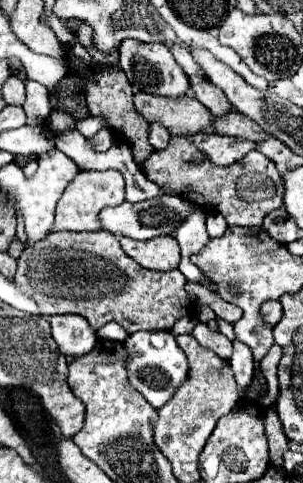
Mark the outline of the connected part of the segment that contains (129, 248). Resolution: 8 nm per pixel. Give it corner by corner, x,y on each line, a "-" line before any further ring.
172,235
156,237
150,241
122,237
120,245
128,257
150,271
172,271
180,263
180,247

